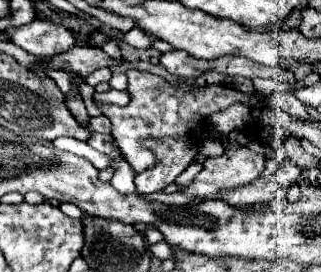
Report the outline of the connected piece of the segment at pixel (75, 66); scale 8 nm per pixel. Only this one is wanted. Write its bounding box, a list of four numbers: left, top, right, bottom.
[29,45,119,77]

